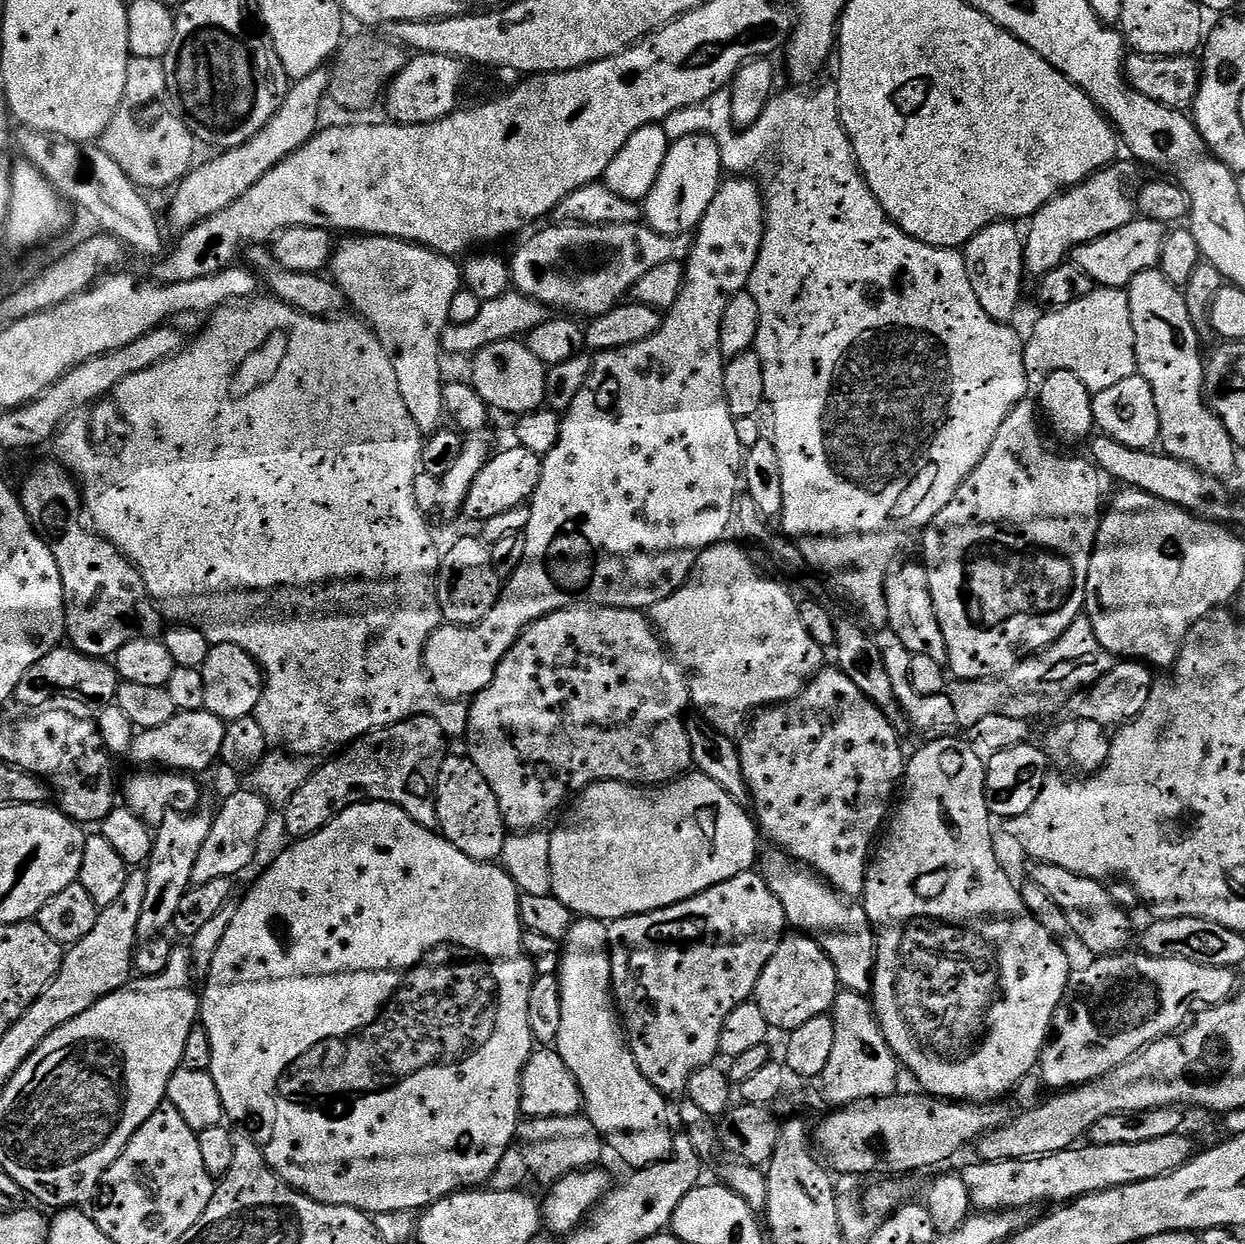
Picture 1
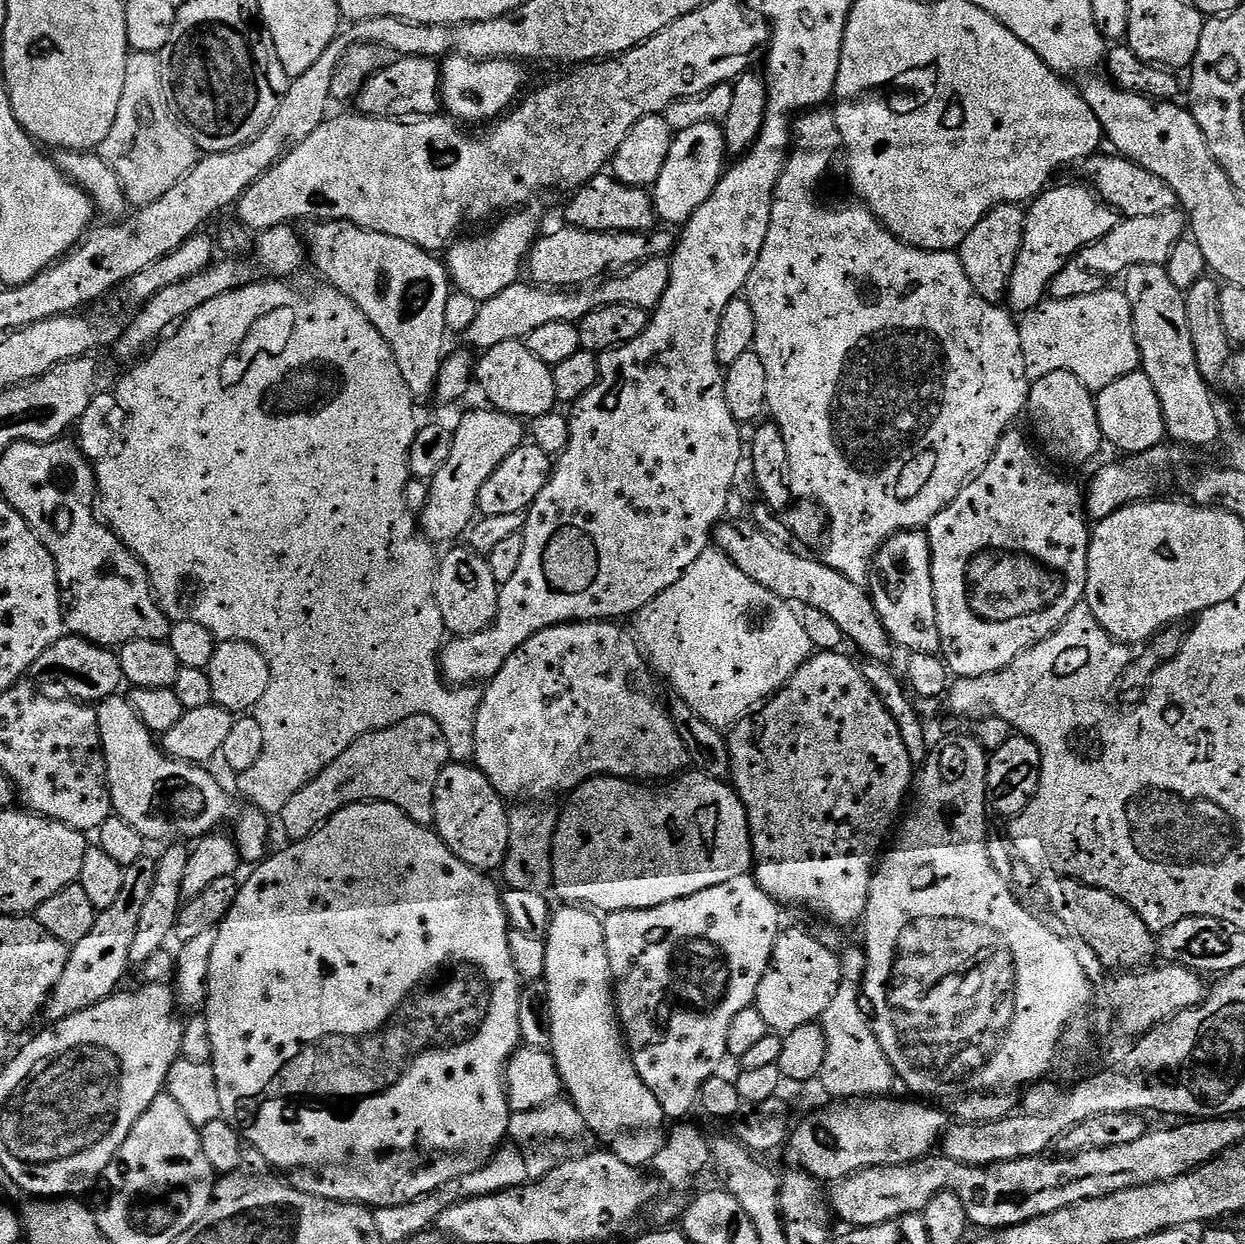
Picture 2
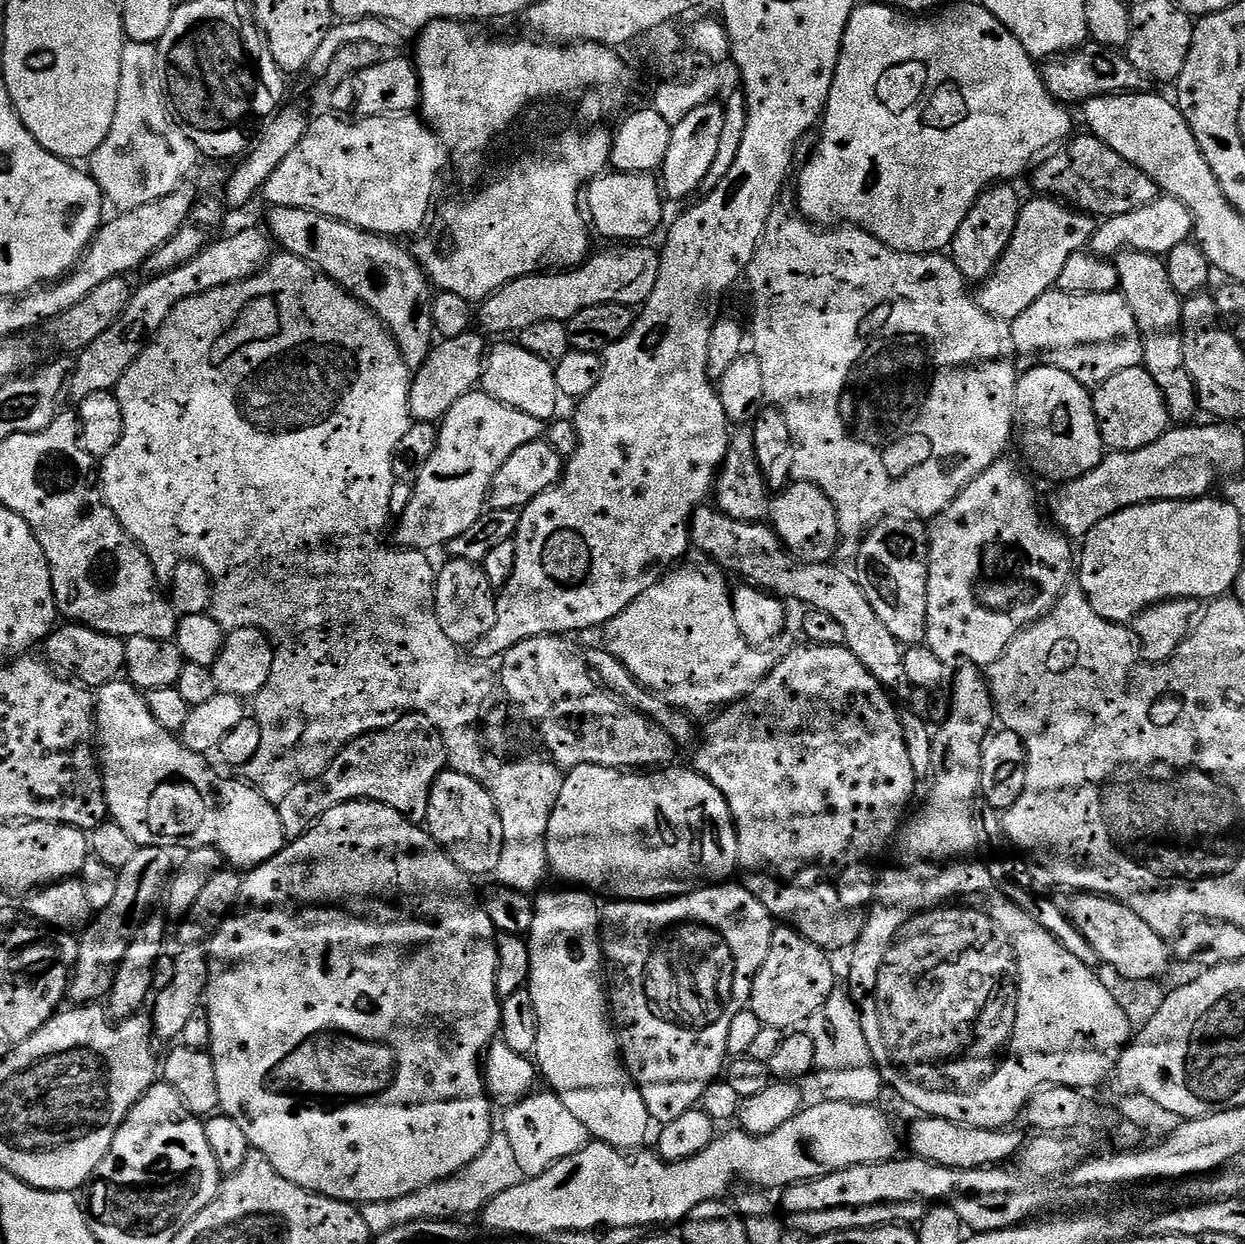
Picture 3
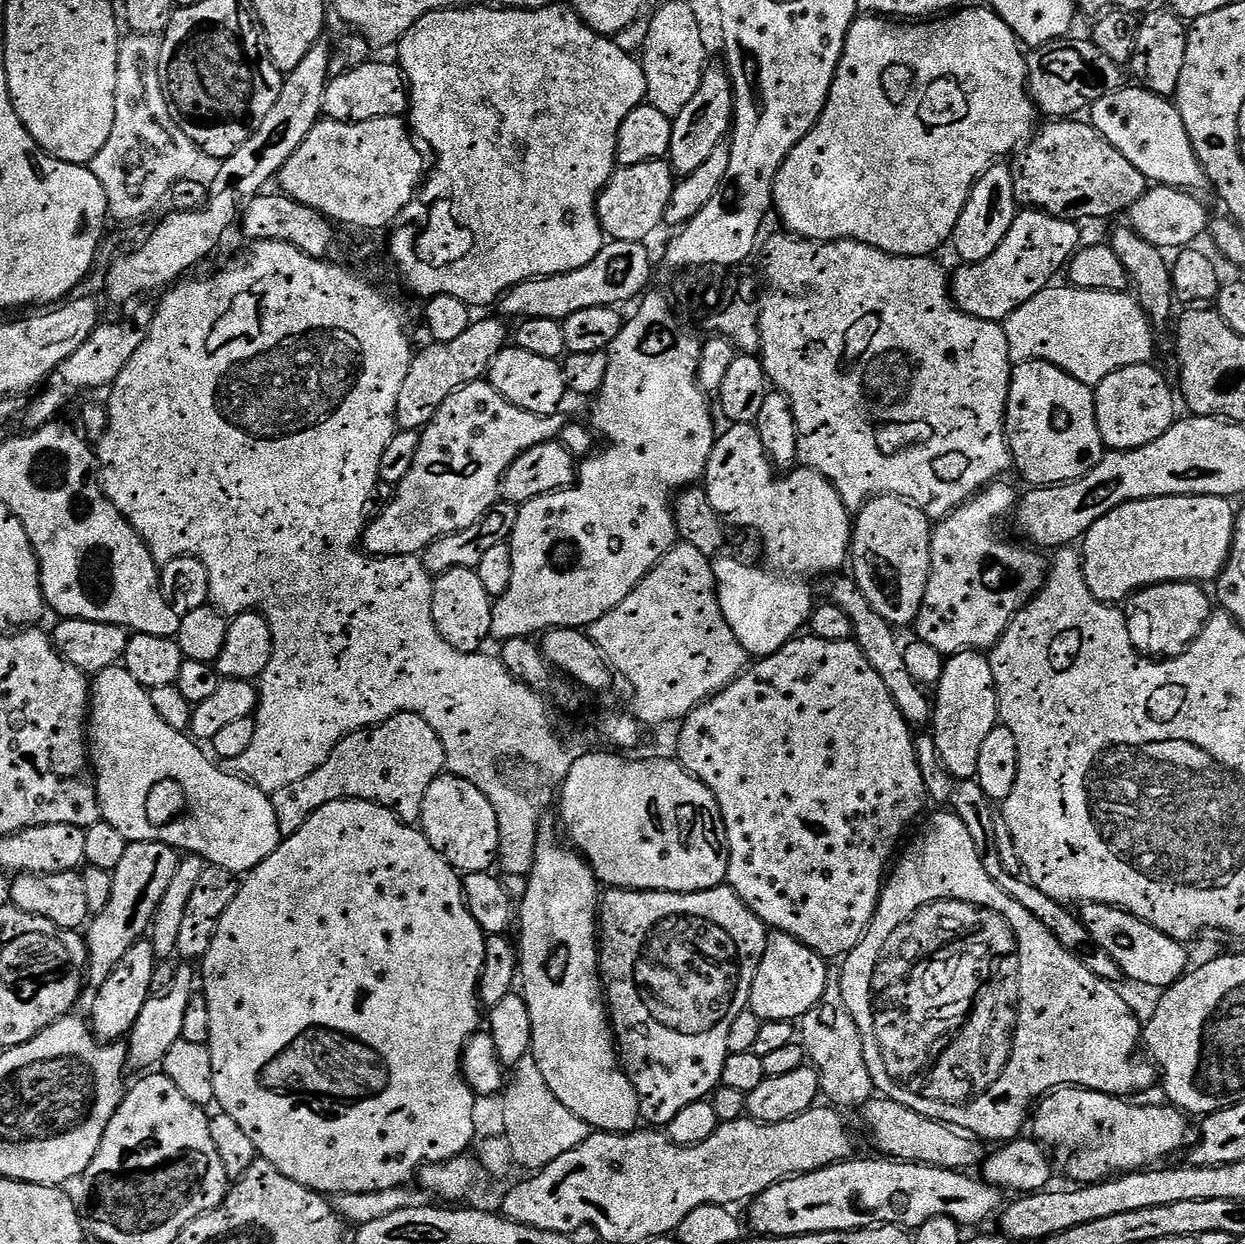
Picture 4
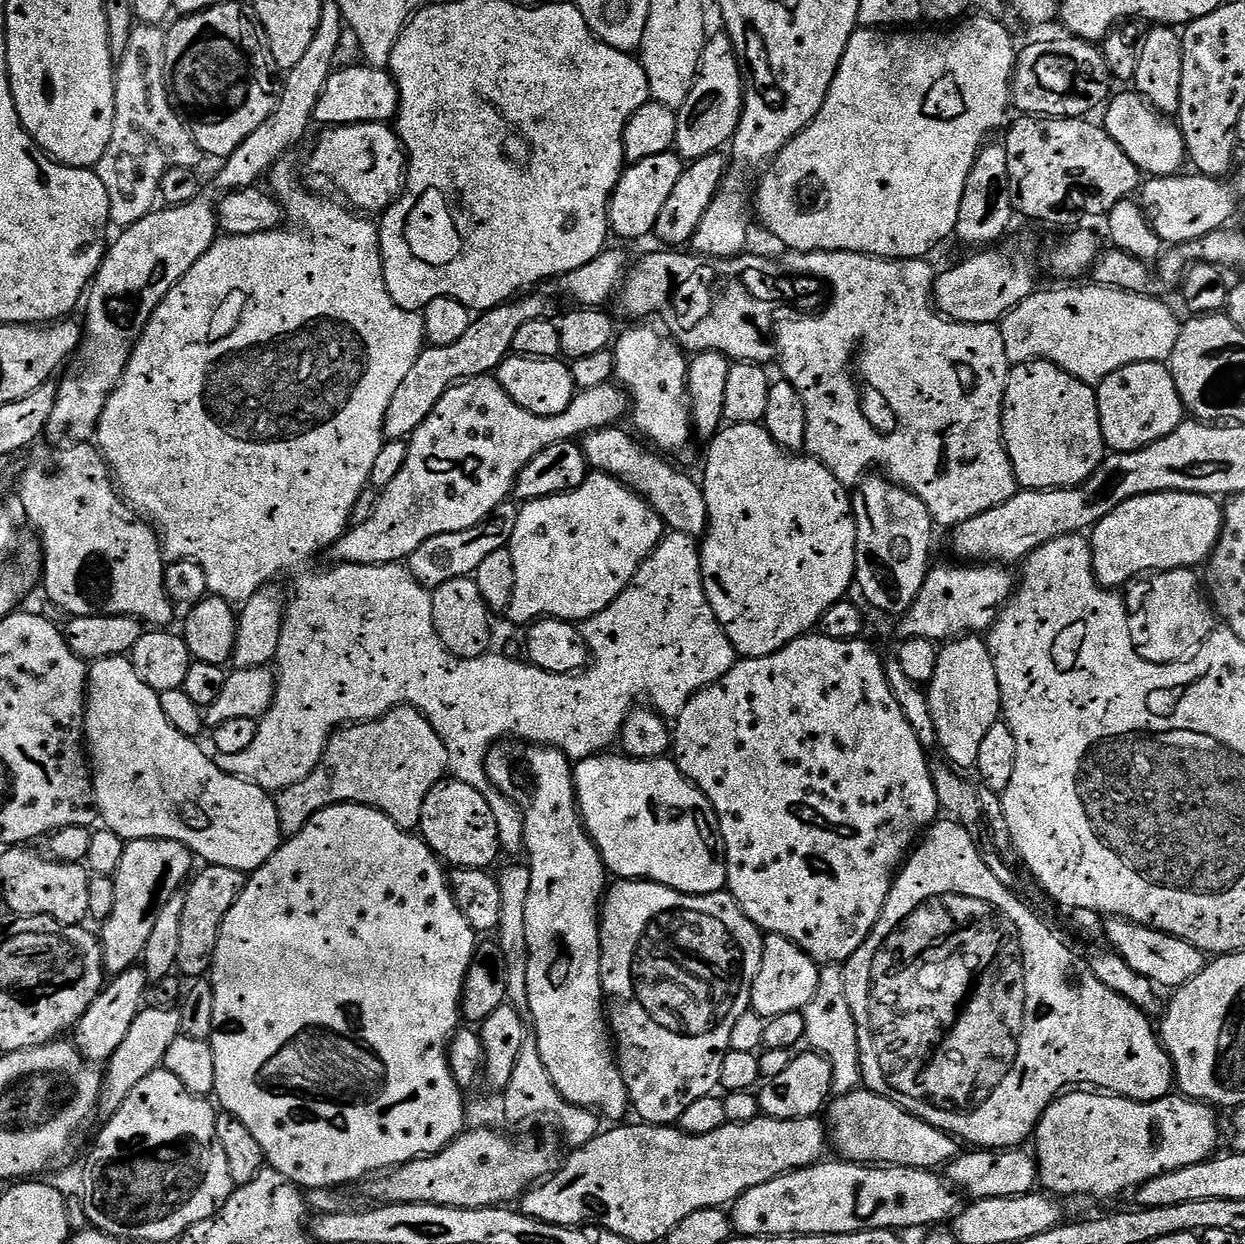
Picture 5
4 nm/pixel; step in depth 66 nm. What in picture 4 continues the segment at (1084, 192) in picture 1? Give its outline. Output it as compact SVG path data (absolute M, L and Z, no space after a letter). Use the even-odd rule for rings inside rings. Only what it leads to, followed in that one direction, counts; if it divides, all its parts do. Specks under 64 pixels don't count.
M1024 208L1017 211L1010 234L1006 234L1002 246L998 246L998 250L990 258L986 258L980 264L964 264L957 272L954 272L950 280L952 301L956 303L960 311L979 320L997 322L1007 320L1010 314L1014 314L1014 310L1018 310L1023 304L1030 302L1041 290L1049 287L1055 281L1052 279L1059 272L1061 275L1062 269L1081 247L1080 228L1079 223L1051 216L1049 212L1042 212L1039 208Z

